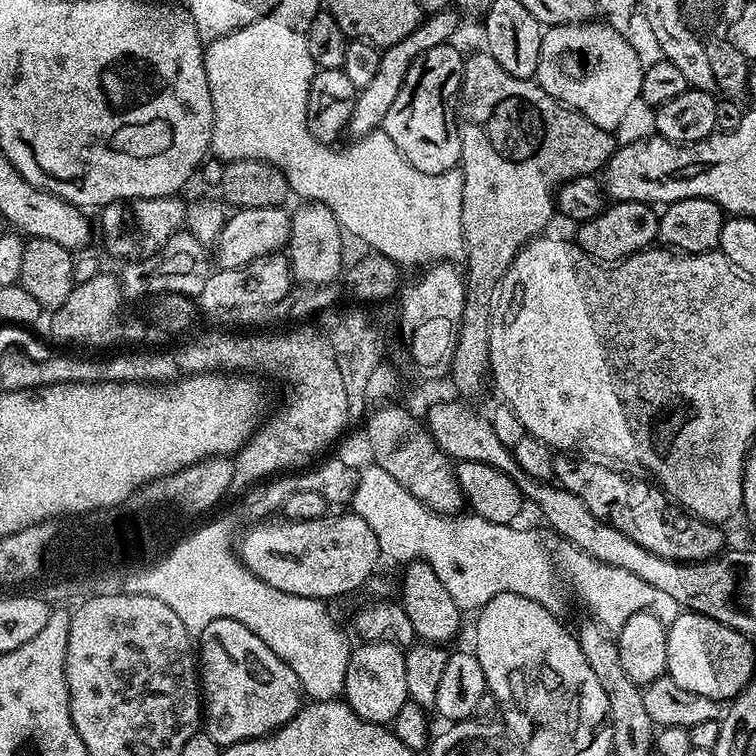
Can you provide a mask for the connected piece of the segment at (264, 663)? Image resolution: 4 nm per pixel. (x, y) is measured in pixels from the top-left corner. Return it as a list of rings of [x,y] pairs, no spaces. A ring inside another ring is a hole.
[[[214,619],[198,636],[202,726],[221,748],[276,731],[304,704],[300,679],[252,630],[234,619]]]

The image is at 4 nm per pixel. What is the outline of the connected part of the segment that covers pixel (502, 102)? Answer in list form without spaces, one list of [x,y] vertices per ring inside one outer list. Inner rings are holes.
[[[480,50],[473,56],[469,55],[464,62],[464,73],[460,83],[460,94],[456,105],[456,125],[460,135],[460,163],[458,165],[462,174],[462,238],[464,239],[464,258],[462,271],[464,274],[464,289],[466,290],[466,302],[462,302],[462,318],[456,331],[456,345],[452,351],[450,369],[452,368],[452,379],[450,384],[457,393],[464,396],[476,396],[487,385],[490,380],[490,334],[492,333],[492,306],[496,299],[496,290],[499,288],[506,270],[512,264],[512,260],[520,253],[521,248],[531,240],[537,239],[540,232],[554,217],[554,197],[556,192],[567,180],[573,180],[579,176],[591,176],[599,173],[608,159],[616,151],[618,143],[615,135],[606,129],[599,129],[589,118],[583,116],[573,108],[560,103],[542,88],[535,79],[514,78],[514,74],[506,74],[498,62],[486,50]]]

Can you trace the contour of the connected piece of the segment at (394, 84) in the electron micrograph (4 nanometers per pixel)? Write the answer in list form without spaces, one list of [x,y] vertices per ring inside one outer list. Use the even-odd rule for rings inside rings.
[[[445,10],[425,15],[421,19],[420,25],[414,30],[410,30],[410,34],[406,34],[406,38],[402,38],[402,42],[394,42],[389,48],[381,51],[378,74],[374,74],[374,79],[365,88],[357,91],[354,114],[350,114],[350,122],[348,123],[347,135],[349,137],[369,136],[371,132],[377,131],[383,125],[386,114],[390,114],[390,106],[394,106],[394,98],[398,98],[398,90],[402,90],[402,82],[412,63],[422,54],[426,54],[426,50],[439,44],[449,43],[453,39],[452,35],[455,34],[460,20],[462,21],[461,13],[456,10]]]

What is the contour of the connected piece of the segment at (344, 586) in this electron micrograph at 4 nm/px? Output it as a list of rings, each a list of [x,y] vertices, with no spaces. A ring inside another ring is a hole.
[[[327,514],[319,520],[291,522],[280,518],[261,519],[241,536],[239,533],[239,558],[262,582],[270,582],[270,586],[286,590],[286,594],[325,602],[332,602],[335,596],[348,596],[371,578],[382,553],[374,530],[355,514],[347,515]]]

